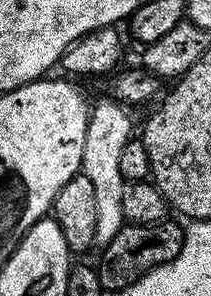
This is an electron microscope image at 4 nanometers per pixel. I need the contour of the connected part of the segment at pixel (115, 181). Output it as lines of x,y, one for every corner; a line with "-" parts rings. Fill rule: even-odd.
104,97
100,104
91,108
86,129
86,145
82,145
82,161
80,170
90,177
94,188
94,198
98,209
98,225
96,226
96,243
109,243
123,227
126,220
122,213
122,189
126,180
122,177
122,153
128,140
133,138
132,119
129,108
117,103
111,97

